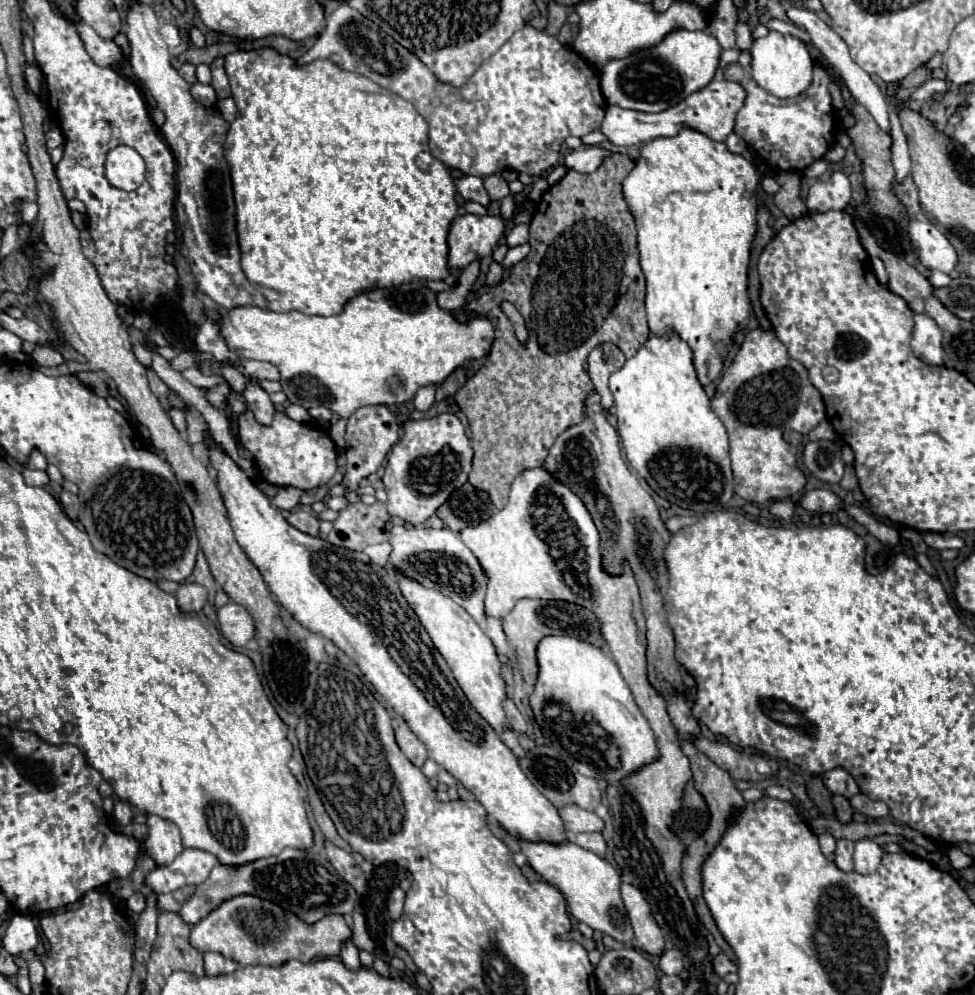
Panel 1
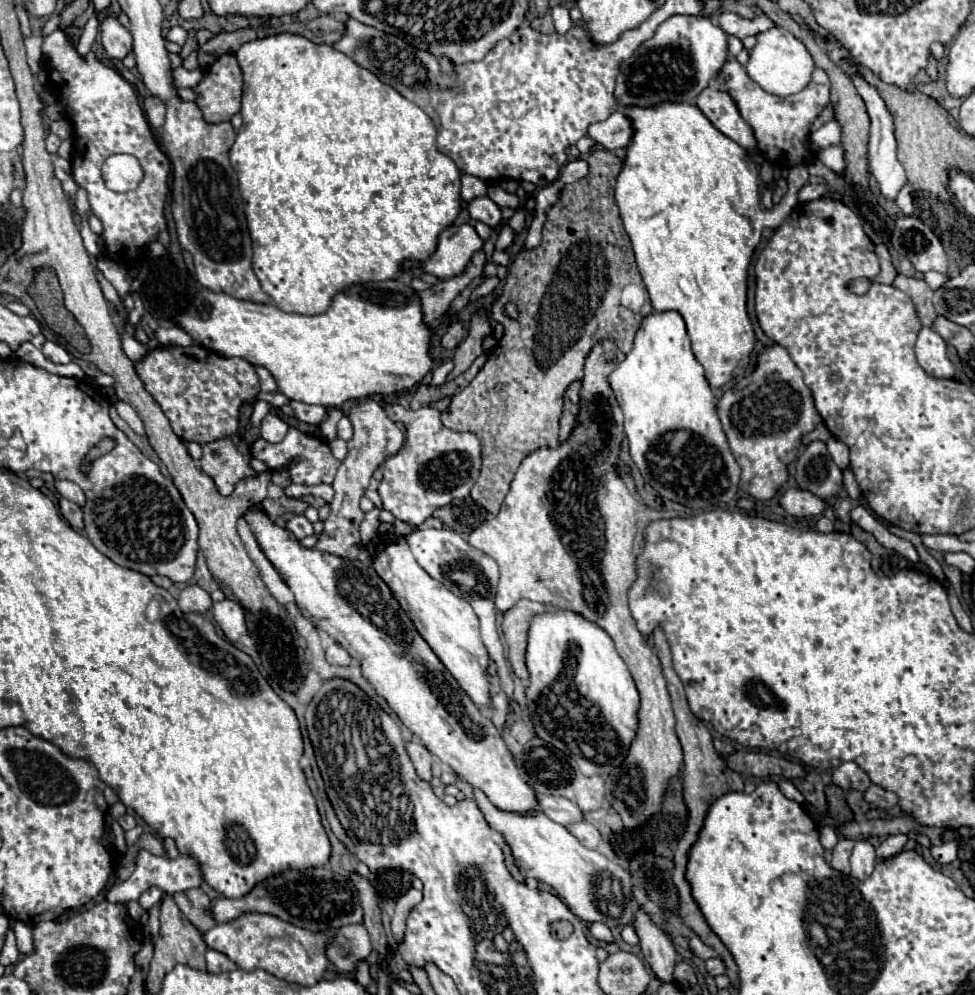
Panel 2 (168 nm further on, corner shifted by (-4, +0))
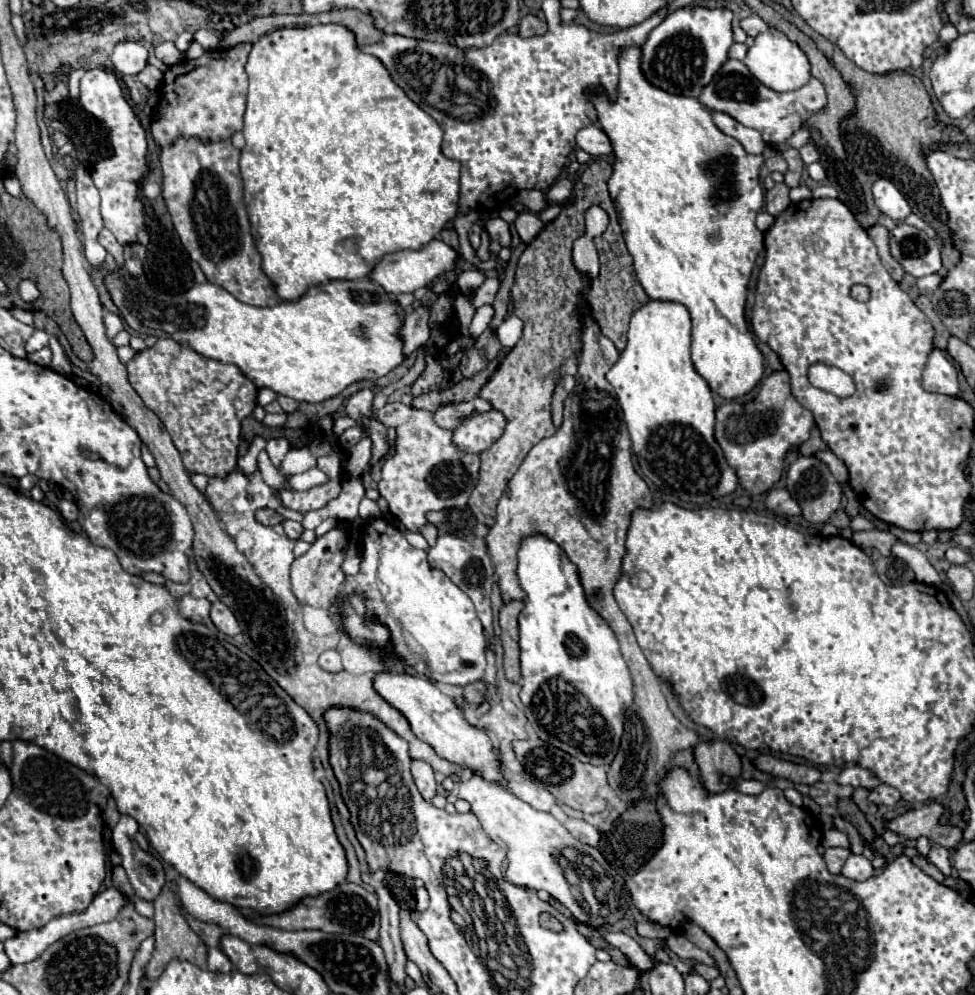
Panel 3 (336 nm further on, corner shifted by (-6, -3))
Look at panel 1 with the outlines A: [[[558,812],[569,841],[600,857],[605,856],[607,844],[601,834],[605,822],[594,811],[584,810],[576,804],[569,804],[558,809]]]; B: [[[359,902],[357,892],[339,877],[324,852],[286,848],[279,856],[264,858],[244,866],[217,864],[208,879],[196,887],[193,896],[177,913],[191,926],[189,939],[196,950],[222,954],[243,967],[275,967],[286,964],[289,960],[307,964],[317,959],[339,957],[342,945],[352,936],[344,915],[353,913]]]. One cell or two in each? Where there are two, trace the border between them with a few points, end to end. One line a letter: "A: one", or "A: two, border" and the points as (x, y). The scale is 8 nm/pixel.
A: two, border (600, 832), (582, 831), (568, 835)
B: two, border (343, 916), (329, 914), (307, 924), (271, 901), (240, 894), (226, 899), (191, 927)

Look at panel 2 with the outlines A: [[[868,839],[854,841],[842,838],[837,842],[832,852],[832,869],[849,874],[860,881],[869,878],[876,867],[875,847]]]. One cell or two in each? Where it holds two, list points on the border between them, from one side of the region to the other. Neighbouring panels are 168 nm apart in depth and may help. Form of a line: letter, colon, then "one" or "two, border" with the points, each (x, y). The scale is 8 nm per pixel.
A: two, border (855, 841), (849, 855), (849, 873)

